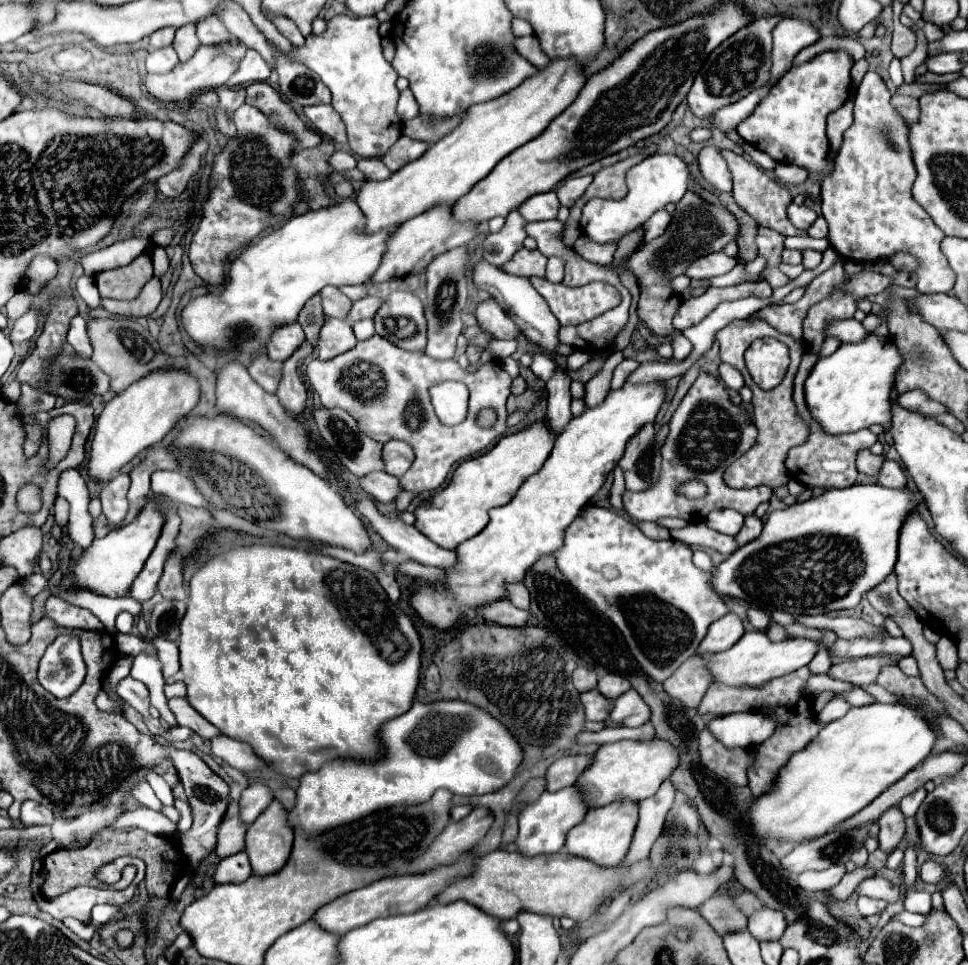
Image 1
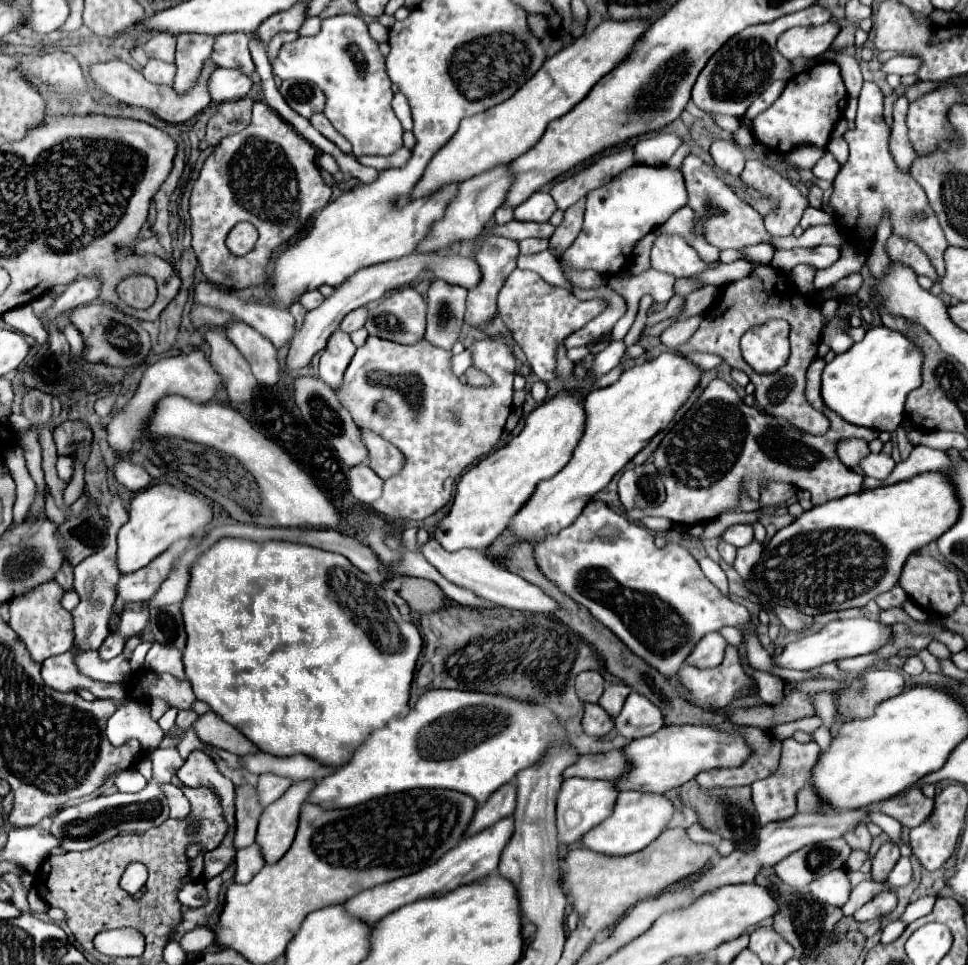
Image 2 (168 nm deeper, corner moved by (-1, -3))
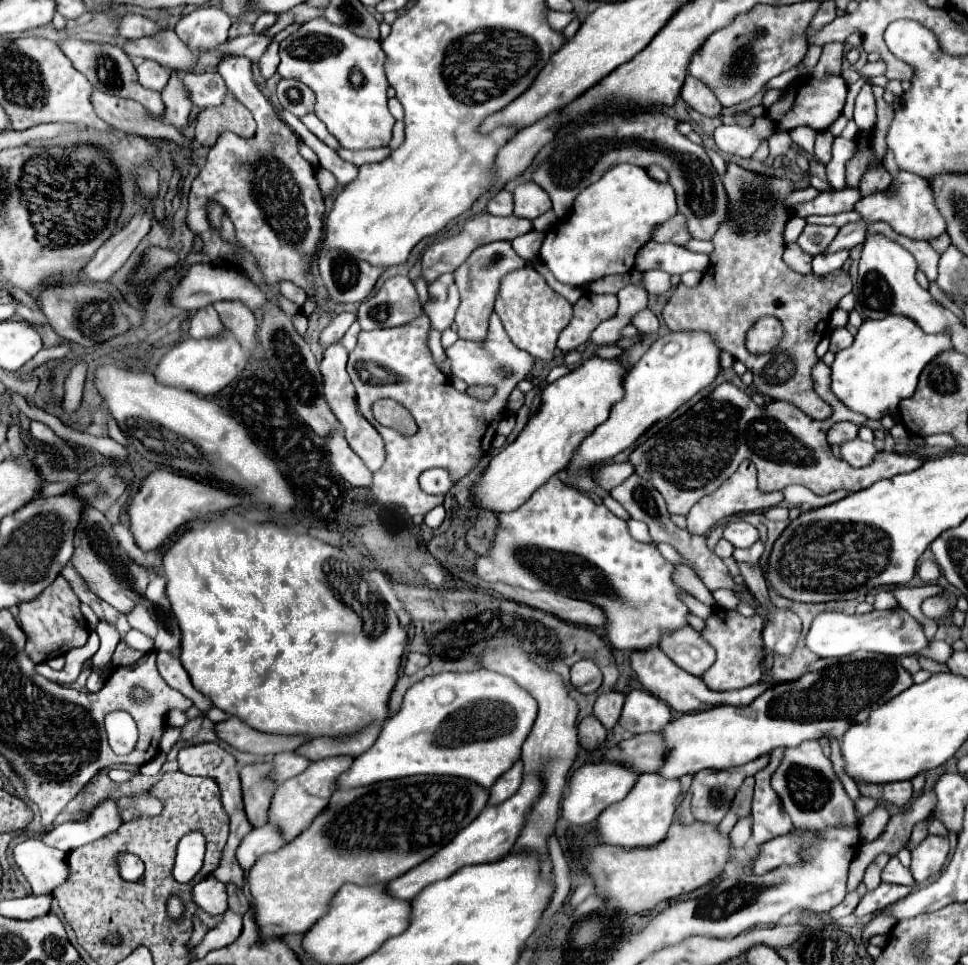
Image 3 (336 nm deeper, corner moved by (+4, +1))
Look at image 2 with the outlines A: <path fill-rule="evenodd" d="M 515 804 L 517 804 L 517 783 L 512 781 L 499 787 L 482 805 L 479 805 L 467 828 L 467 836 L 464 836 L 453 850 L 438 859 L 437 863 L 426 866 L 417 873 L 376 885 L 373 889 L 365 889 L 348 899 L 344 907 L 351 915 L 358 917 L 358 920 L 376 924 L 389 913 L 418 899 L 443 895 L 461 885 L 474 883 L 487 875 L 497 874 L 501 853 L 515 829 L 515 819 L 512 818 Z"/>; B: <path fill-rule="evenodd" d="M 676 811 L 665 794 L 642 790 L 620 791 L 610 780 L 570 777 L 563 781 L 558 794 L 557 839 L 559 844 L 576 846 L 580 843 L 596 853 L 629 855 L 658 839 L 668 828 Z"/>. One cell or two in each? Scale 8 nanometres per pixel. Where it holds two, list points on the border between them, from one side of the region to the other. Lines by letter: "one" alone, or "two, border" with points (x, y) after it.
A: two, border (511, 816), (508, 815), (500, 818), (492, 825), (476, 833), (467, 834)
B: two, border (620, 791), (610, 814), (590, 828), (581, 837), (579, 842)

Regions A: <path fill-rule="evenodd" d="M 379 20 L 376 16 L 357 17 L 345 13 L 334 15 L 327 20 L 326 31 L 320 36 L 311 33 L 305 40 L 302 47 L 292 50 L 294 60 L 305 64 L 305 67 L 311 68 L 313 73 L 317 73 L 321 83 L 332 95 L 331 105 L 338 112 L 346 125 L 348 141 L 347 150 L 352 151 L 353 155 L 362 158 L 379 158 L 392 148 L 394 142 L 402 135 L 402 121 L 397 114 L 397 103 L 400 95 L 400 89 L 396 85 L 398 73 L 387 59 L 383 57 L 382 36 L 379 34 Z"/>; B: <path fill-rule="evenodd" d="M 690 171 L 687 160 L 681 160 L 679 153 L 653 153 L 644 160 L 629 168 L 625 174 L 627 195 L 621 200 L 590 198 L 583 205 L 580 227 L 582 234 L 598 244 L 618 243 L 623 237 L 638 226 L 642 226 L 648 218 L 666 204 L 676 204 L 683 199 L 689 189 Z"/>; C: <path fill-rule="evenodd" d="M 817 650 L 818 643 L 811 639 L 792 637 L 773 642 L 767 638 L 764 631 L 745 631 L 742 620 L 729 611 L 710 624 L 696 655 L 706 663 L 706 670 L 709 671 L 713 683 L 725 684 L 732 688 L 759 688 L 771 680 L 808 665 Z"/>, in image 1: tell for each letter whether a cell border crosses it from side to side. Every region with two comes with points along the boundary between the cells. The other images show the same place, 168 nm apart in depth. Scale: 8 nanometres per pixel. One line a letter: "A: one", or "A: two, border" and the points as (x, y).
A: one
B: one
C: two, border (745, 631), (734, 643), (722, 651), (697, 653)

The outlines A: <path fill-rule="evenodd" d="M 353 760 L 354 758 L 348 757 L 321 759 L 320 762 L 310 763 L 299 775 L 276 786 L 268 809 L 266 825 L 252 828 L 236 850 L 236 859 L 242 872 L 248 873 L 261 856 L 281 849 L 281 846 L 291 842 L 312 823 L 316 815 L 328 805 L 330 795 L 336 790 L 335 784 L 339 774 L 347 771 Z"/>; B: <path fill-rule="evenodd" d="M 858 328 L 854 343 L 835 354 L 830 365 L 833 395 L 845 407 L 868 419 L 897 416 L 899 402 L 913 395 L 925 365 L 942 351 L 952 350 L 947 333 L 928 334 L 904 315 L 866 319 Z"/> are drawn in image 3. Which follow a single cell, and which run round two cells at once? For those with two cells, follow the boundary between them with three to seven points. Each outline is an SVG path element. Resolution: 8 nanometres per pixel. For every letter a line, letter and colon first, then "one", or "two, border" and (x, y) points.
A: two, border (266, 824), (270, 824), (285, 842)
B: one

